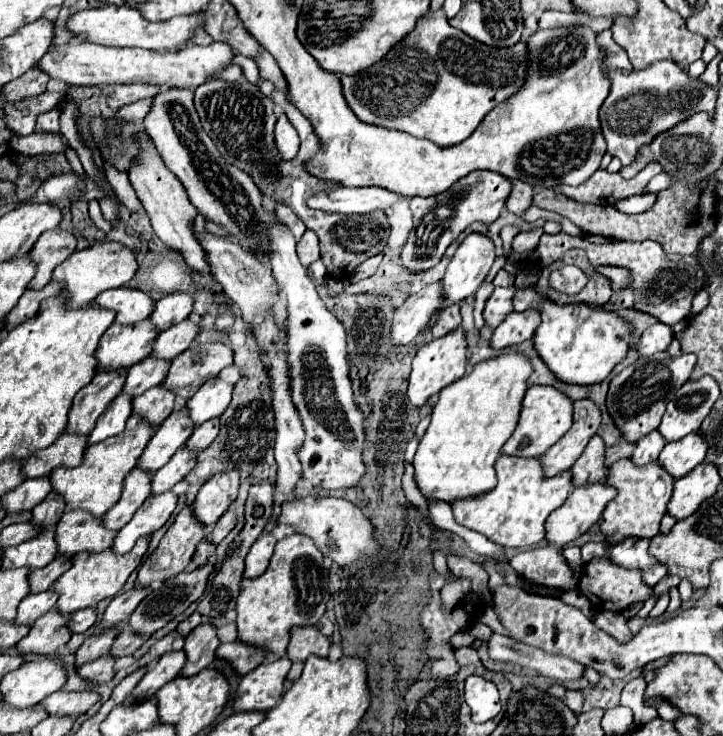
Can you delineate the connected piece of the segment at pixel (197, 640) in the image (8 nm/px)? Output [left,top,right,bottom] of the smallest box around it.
[178,623,220,677]

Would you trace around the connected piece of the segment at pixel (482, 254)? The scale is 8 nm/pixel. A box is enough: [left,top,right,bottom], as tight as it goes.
[422,233,496,331]

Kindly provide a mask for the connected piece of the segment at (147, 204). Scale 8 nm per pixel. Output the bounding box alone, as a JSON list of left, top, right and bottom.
[128,135,212,277]

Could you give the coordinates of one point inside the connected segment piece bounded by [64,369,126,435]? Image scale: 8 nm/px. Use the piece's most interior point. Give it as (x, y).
(88, 405)

